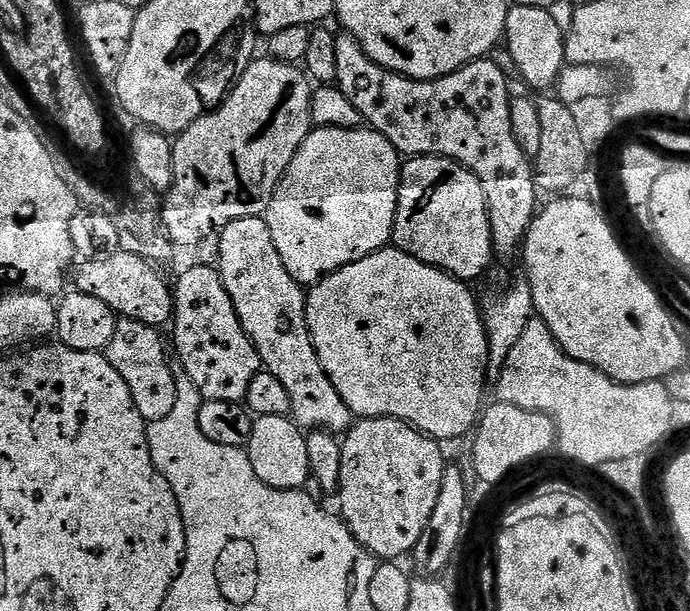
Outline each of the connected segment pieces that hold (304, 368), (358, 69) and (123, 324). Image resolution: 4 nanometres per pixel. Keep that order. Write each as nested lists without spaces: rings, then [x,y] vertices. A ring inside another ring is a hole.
[[[264,216],[238,218],[219,229],[220,264],[218,271],[226,286],[226,294],[234,302],[238,322],[258,350],[263,371],[274,374],[286,394],[290,394],[291,419],[304,430],[333,434],[347,433],[354,423],[352,411],[342,402],[334,382],[326,378],[322,362],[314,350],[310,330],[306,326],[306,292],[290,278],[290,270],[278,258],[278,246],[270,238],[270,226]]]
[[[341,31],[336,36],[336,45],[334,46],[334,58],[338,61],[338,70],[336,71],[335,87],[342,90],[342,94],[346,94],[346,98],[350,98],[350,102],[354,102],[354,110],[358,110],[358,114],[362,114],[364,124],[371,128],[373,132],[382,133],[393,146],[401,157],[411,158],[413,156],[445,156],[454,162],[458,162],[466,170],[470,170],[474,174],[474,178],[478,178],[478,182],[482,182],[482,194],[486,194],[486,210],[488,211],[488,229],[492,231],[492,250],[497,257],[517,255],[518,249],[524,243],[524,235],[528,232],[532,220],[538,211],[538,203],[536,204],[536,196],[538,197],[538,189],[535,184],[535,174],[533,172],[533,161],[522,150],[522,146],[518,146],[518,138],[514,138],[514,130],[510,126],[510,95],[508,96],[508,80],[504,77],[504,72],[498,65],[492,61],[492,58],[483,60],[475,60],[466,66],[462,66],[458,70],[454,70],[450,74],[446,74],[437,80],[412,80],[409,76],[400,76],[396,72],[386,70],[382,66],[378,66],[369,56],[364,53],[360,43],[346,31]]]
[[[117,319],[114,338],[110,338],[106,355],[110,366],[122,374],[122,382],[130,386],[134,406],[138,406],[138,414],[142,414],[145,422],[158,418],[166,418],[170,410],[174,410],[176,401],[177,373],[168,365],[168,356],[164,353],[164,340],[157,329],[146,326],[142,322]]]

